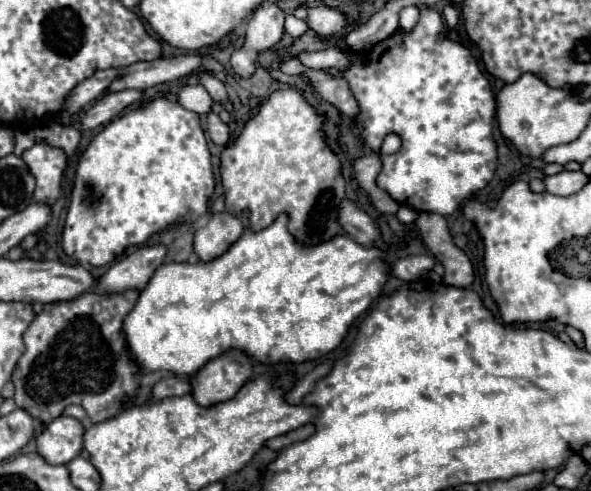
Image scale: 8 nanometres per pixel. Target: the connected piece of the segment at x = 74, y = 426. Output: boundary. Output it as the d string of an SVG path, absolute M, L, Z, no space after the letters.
M57 417L37 435L37 453L53 465L69 463L83 451L85 427L79 419Z

